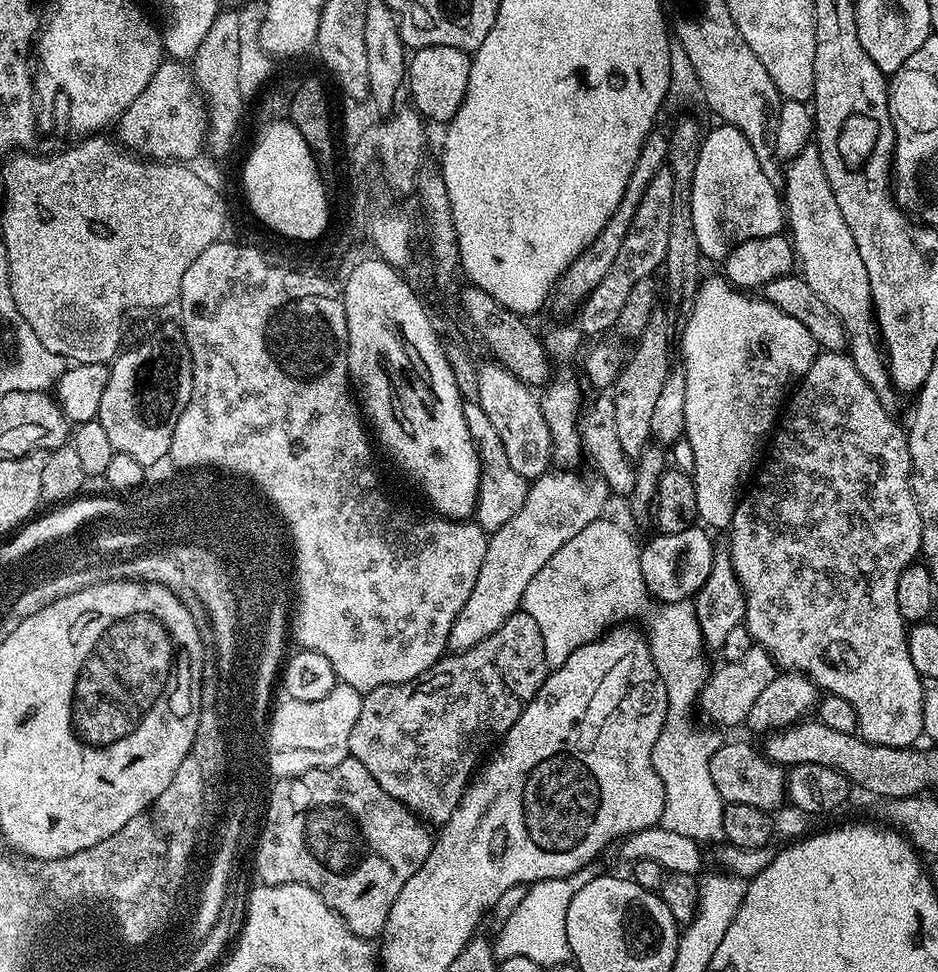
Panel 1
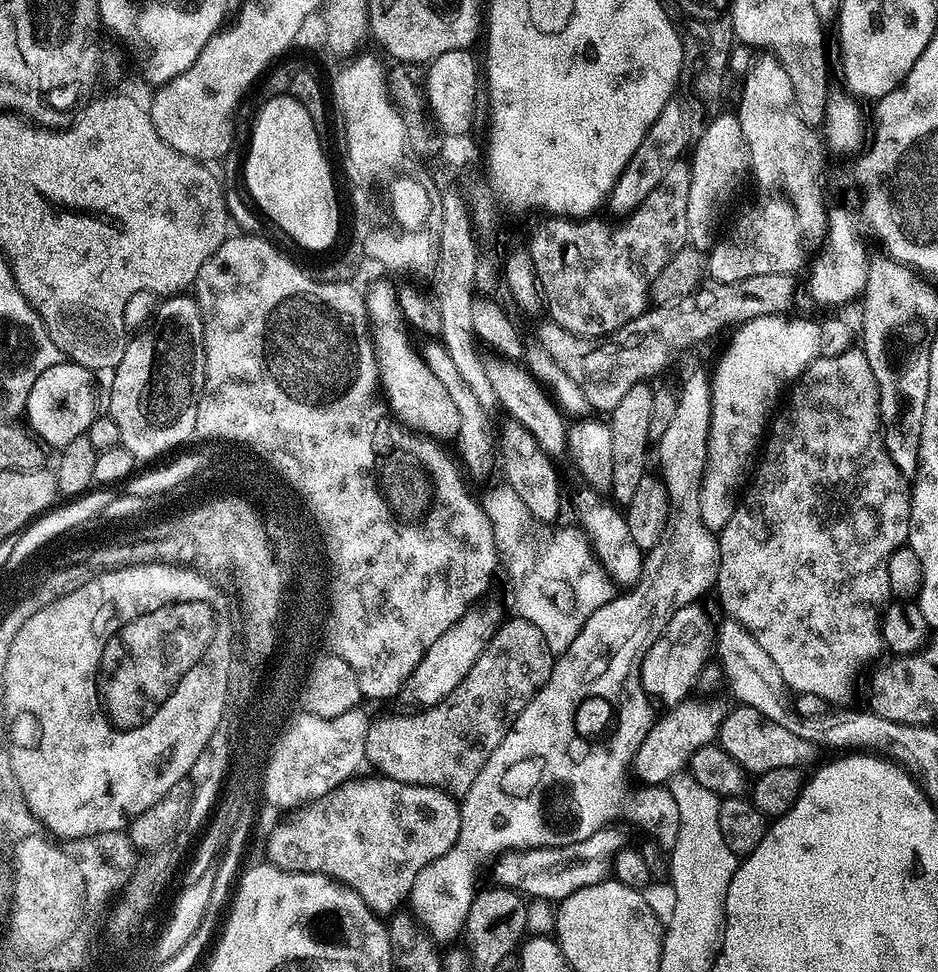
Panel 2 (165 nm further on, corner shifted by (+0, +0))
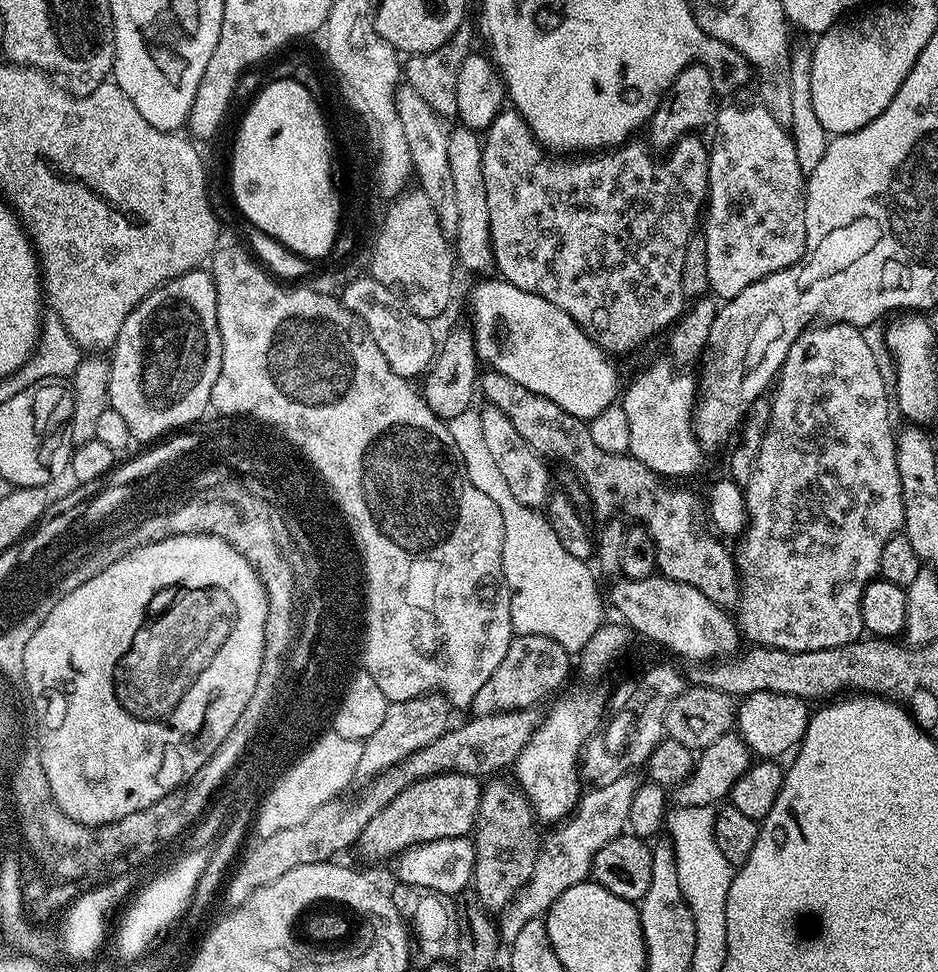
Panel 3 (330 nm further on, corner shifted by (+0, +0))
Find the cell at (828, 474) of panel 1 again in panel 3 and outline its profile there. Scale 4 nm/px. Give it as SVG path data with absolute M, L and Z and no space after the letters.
M821 323L809 326L800 333L786 354L780 374L775 381L776 393L770 396L772 415L768 417L768 429L764 432L762 450L758 450L752 477L744 488L744 508L748 512L748 523L739 537L740 545L734 548L734 561L738 573L740 599L738 609L739 631L749 636L751 643L766 648L781 648L787 652L813 652L823 648L837 648L861 639L864 623L860 613L862 594L871 580L877 579L882 558L882 546L891 536L904 527L902 506L902 482L898 478L896 462L896 438L892 420L888 417L890 390L882 382L878 363L866 346L861 329L853 324Z

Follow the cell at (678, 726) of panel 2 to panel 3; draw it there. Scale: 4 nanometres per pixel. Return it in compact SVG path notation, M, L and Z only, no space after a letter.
M632 774L617 776L607 784L589 787L576 804L576 810L567 817L549 836L543 837L540 853L534 862L534 874L526 882L526 886L511 904L499 913L498 933L505 945L511 946L514 938L526 926L526 922L543 917L554 901L562 898L570 886L585 883L592 875L594 854L606 846L615 836L621 835L628 828L630 804L638 787L638 780Z

